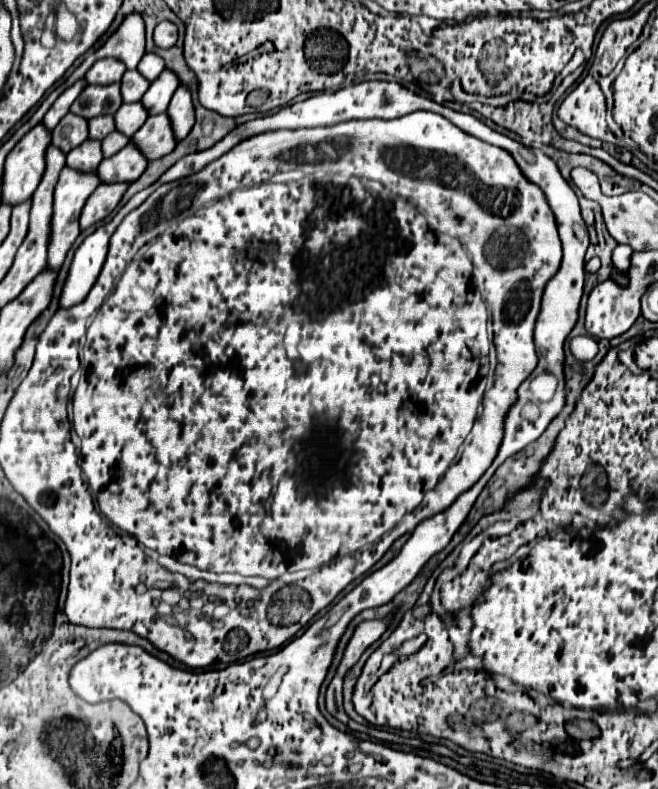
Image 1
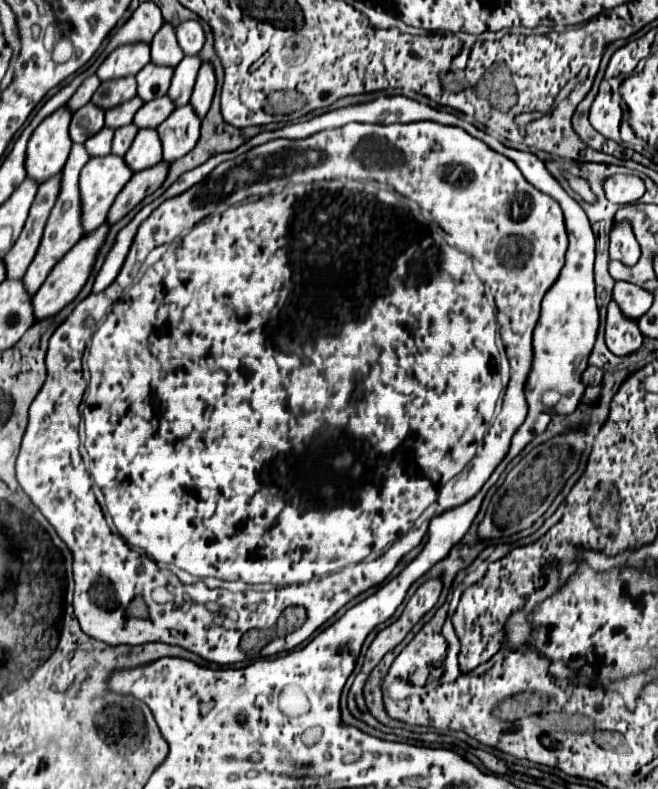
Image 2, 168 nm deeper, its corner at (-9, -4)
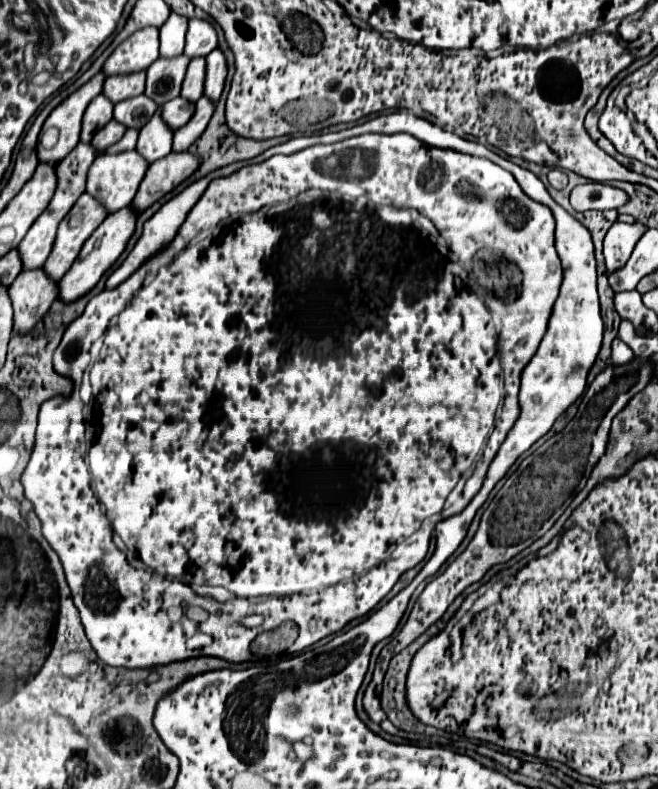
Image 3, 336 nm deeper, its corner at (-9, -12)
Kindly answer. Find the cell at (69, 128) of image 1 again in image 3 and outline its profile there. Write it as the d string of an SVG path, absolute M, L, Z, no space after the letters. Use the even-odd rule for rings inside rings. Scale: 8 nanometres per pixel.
M98 95L90 101L82 119L82 133L80 133L82 143L90 143L94 133L112 119L112 109L114 105L110 105L110 101L104 95Z

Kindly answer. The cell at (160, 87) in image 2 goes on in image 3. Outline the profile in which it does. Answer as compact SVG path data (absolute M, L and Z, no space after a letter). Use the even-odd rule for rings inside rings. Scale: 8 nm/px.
M180 55L174 59L156 59L146 69L146 91L144 95L156 101L156 105L164 105L166 101L180 95L180 85L188 67L188 57Z

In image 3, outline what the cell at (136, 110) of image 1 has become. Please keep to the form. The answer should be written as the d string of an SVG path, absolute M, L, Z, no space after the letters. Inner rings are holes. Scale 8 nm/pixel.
M176 97L174 101L168 101L162 107L162 119L170 129L178 129L182 127L194 113L194 103L192 103L192 111L190 111L190 103L184 101L182 97Z

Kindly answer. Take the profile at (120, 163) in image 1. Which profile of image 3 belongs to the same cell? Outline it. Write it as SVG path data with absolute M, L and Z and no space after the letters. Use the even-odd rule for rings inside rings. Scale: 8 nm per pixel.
M160 109L154 113L154 117L140 129L136 151L142 155L148 163L154 163L162 157L166 157L172 151L172 129L160 119Z

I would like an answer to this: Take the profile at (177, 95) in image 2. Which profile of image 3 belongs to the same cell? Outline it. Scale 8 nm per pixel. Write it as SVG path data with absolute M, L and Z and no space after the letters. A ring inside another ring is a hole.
M204 57L192 59L190 65L188 65L184 83L182 83L182 91L180 91L180 95L186 101L196 103L198 97L202 97L202 91L204 91L204 73L206 73L206 61L204 61Z

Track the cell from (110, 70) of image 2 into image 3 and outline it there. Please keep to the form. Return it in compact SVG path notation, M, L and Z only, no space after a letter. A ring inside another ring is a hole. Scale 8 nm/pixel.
M148 27L134 33L130 39L120 43L114 53L106 59L102 73L110 75L130 75L146 71L150 63L158 59L158 29Z

